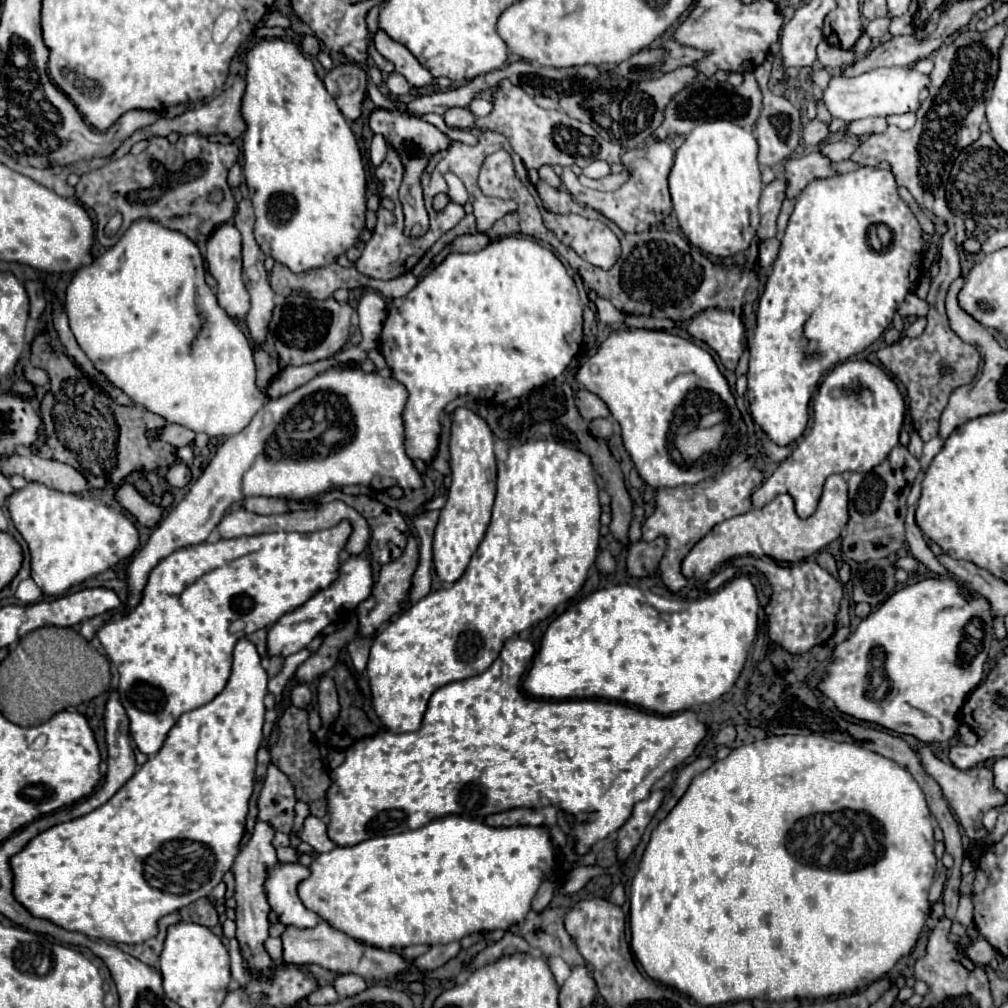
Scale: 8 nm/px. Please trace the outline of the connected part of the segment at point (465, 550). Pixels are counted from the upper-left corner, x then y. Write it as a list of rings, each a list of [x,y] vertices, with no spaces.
[[[457,408],[453,412],[451,426],[451,486],[445,506],[441,508],[441,516],[433,536],[433,564],[437,576],[443,582],[457,582],[469,564],[469,558],[477,550],[481,538],[491,520],[491,508],[495,500],[495,454],[493,454],[493,432],[487,422],[467,408]]]

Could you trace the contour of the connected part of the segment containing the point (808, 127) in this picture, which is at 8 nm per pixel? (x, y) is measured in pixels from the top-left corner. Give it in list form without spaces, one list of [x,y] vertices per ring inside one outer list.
[[[811,120],[811,122],[805,122],[801,140],[803,140],[807,146],[817,146],[821,140],[827,138],[827,134],[829,134],[827,124],[823,124],[821,120]]]

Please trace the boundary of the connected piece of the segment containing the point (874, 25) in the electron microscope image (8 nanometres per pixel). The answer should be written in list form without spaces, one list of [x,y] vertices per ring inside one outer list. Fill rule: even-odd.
[[[877,18],[877,20],[871,20],[869,26],[865,28],[865,34],[875,40],[875,38],[883,38],[887,34],[887,28],[889,28],[889,20],[887,18]]]

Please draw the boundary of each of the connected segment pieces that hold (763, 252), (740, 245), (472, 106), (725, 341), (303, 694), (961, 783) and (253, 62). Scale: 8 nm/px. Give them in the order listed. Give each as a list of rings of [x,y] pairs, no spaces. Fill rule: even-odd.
[[[769,238],[765,242],[759,244],[759,266],[761,268],[771,268],[771,264],[775,262],[777,258],[777,252],[779,252],[779,240],[777,238]]]
[[[729,120],[703,122],[695,126],[675,154],[675,164],[669,172],[669,192],[681,232],[689,242],[713,256],[733,256],[749,246],[755,238],[755,226],[760,224],[759,200],[763,190],[761,170],[757,164],[757,140],[751,132]]]
[[[477,96],[477,98],[473,98],[473,100],[469,102],[469,110],[471,110],[475,116],[485,116],[485,114],[489,114],[491,106],[489,106],[489,100]]]
[[[703,310],[691,320],[687,332],[711,346],[725,368],[737,368],[745,346],[745,326],[739,316],[729,310]]]
[[[297,684],[297,686],[291,690],[291,702],[293,702],[293,706],[303,708],[305,702],[309,702],[309,700],[311,700],[311,690],[309,690],[307,684]]]
[[[927,746],[919,748],[919,756],[921,756],[921,764],[925,768],[925,772],[941,786],[943,790],[943,796],[947,798],[949,806],[953,808],[953,812],[957,814],[961,826],[965,828],[967,836],[973,840],[973,842],[979,842],[985,834],[981,834],[981,818],[987,810],[995,808],[995,806],[1001,806],[1007,802],[1007,798],[993,786],[993,772],[983,768],[983,766],[975,766],[975,768],[969,768],[969,770],[959,770],[955,768],[951,762],[943,762],[939,756],[935,756],[935,752]]]
[[[271,38],[271,40],[261,40],[259,44],[255,44],[249,52],[247,52],[247,72],[245,72],[245,94],[241,100],[241,114],[243,120],[247,124],[245,134],[243,134],[243,174],[245,174],[245,182],[249,188],[249,196],[255,208],[255,240],[261,246],[261,250],[267,256],[273,256],[275,262],[281,262],[285,266],[289,266],[293,272],[301,272],[301,270],[311,270],[317,266],[327,266],[331,262],[337,260],[339,254],[347,252],[359,238],[361,230],[365,228],[365,172],[363,172],[363,162],[361,162],[361,152],[357,146],[357,140],[347,124],[347,120],[343,118],[343,114],[339,112],[335,98],[325,90],[323,82],[319,80],[313,62],[307,60],[301,52],[301,48],[293,42],[287,42],[283,38]]]

